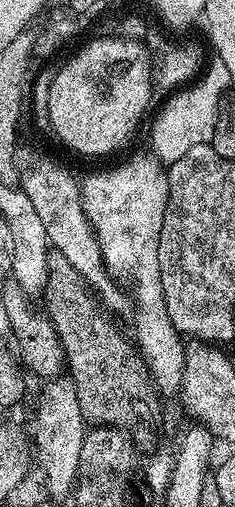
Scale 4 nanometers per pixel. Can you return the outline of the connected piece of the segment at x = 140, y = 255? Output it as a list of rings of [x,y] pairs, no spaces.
[[[153,153],[138,154],[135,158],[127,160],[123,166],[118,166],[115,170],[102,170],[99,174],[90,174],[85,179],[81,179],[82,187],[82,207],[88,220],[90,221],[90,229],[94,231],[94,236],[98,241],[100,252],[102,253],[102,265],[106,267],[107,273],[111,278],[123,287],[125,285],[130,289],[130,294],[134,297],[134,338],[137,349],[140,351],[141,357],[145,359],[144,365],[152,375],[152,382],[159,391],[162,390],[166,394],[170,394],[179,389],[182,384],[182,370],[186,367],[186,348],[184,345],[183,335],[178,333],[177,328],[172,324],[172,316],[168,316],[168,308],[164,304],[164,284],[160,284],[160,260],[158,259],[158,249],[160,248],[160,228],[164,224],[164,212],[168,204],[168,192],[170,191],[170,176],[167,167],[154,156]]]

